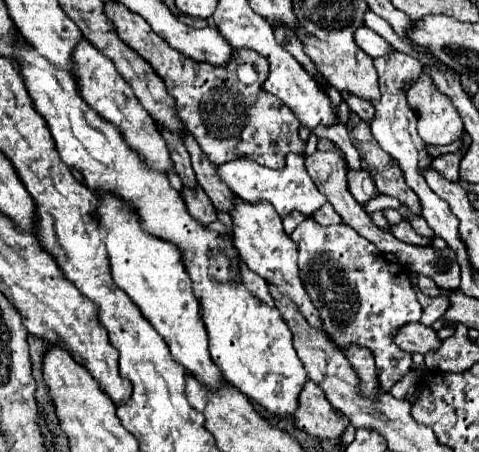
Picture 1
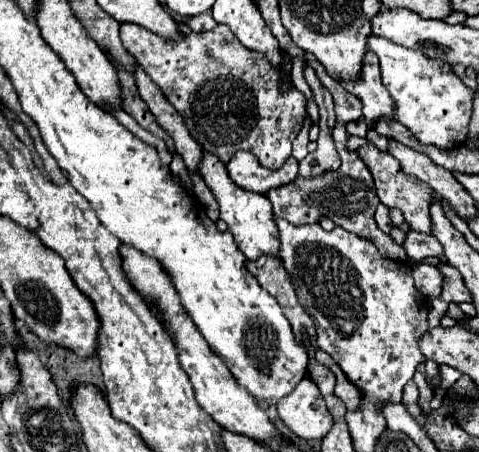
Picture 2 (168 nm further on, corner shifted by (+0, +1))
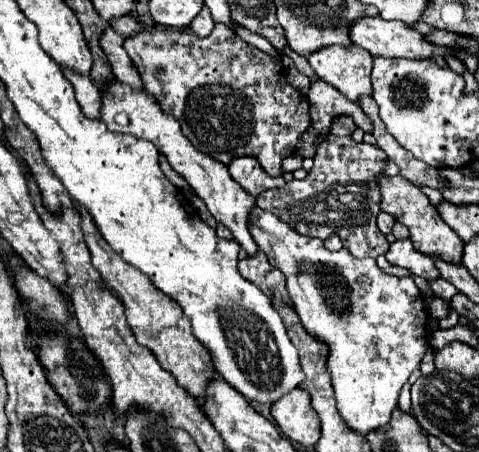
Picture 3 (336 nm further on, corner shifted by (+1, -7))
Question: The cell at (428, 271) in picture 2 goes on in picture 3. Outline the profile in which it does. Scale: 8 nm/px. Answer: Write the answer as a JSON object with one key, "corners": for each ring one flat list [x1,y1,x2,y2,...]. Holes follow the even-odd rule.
{"corners":[[439,278,437,282,433,282,435,286,433,286,433,296,439,296,439,298,445,298,445,300,449,300,457,290,455,290,455,286,453,284,449,284,447,280,443,280,443,278]]}

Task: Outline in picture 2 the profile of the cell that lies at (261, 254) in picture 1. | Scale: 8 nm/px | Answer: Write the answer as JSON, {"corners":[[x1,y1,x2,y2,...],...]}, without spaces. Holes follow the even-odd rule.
{"corners":[[202,150,202,160,198,164,198,174,202,176,202,180,206,182,206,186,212,190,214,198,218,200,220,206,220,218,228,224,228,230,234,234,234,240,240,248,240,252,248,258,248,260,256,260,262,254,274,254,278,256,278,248,280,248,280,240,278,240,278,228,274,224,274,214,272,214,272,204,264,194,256,194,256,192,246,192,240,190,226,172,226,166,210,152]]}

